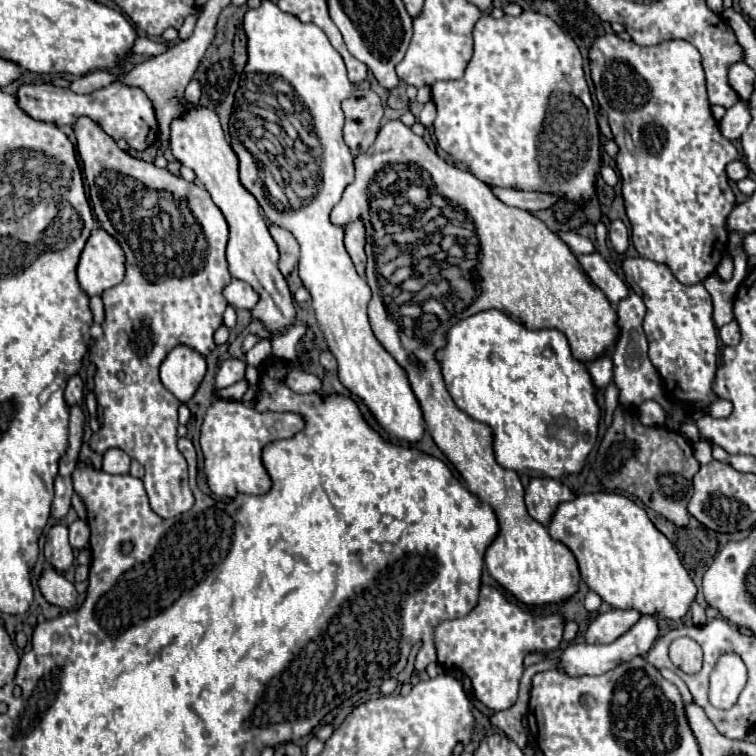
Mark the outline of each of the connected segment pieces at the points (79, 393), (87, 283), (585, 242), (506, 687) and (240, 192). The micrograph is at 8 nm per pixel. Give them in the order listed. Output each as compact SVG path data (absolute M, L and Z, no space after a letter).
M73 375L67 383L67 389L65 389L65 401L69 405L81 405L83 401L83 381L79 375Z
M99 227L89 237L77 265L77 279L89 297L101 295L125 279L125 253L105 229Z
M557 231L557 235L569 245L569 249L573 253L591 253L591 251L595 251L593 243L587 237L581 237L581 235L573 233L573 231Z
M483 585L473 611L461 619L445 621L435 629L437 661L443 667L461 669L473 685L475 697L489 709L509 709L517 701L523 659L527 653L549 653L563 641L565 617L561 613L535 613L515 603L509 595L493 585Z
M189 105L189 109L181 117L171 121L169 145L175 159L195 171L197 179L205 185L213 203L219 207L229 225L229 243L227 243L229 271L235 279L249 283L261 297L259 303L251 309L253 317L261 319L277 335L285 333L285 325L291 325L297 319L287 281L277 269L279 251L273 237L269 235L257 199L243 187L239 179L239 159L223 135L217 113L201 105Z

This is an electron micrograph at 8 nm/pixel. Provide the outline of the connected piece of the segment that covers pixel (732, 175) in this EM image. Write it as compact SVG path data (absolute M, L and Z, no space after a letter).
M733 161L733 163L729 163L729 167L727 167L727 175L729 175L729 179L733 179L733 181L745 179L747 173L749 173L749 169L747 169L747 165L741 163L741 161Z

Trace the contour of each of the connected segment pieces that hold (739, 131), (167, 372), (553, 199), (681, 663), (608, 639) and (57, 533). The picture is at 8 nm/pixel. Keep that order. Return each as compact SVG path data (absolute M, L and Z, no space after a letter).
M745 101L735 103L733 107L729 107L723 115L723 119L719 121L719 131L725 139L735 141L743 135L743 131L747 129L747 125L751 122L749 107Z
M175 347L161 363L161 381L181 401L187 403L205 375L205 357L189 347Z
M495 187L493 193L507 205L525 209L525 211L539 211L549 209L557 203L557 195L553 193L541 193L541 191L519 191L519 189L501 189Z
M681 637L675 639L669 647L669 657L673 661L675 667L679 667L683 673L699 673L701 671L701 647L689 639L689 637Z
M609 609L607 613L599 613L589 625L585 639L587 643L613 643L617 637L627 633L639 621L639 617L641 613L635 609Z
M57 523L49 529L45 541L45 559L57 569L67 571L73 563L73 549L69 545L69 529L63 523Z

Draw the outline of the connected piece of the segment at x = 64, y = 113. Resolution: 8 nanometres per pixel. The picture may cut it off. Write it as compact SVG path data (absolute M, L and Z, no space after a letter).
M31 83L31 85L21 85L15 97L17 97L17 105L33 119L55 123L55 125L73 125L77 117L87 115L93 121L97 121L103 127L103 131L111 135L115 141L125 139L129 147L137 151L143 151L145 147L149 147L159 135L155 111L149 97L141 89L127 87L123 83L111 83L109 87L103 87L89 95L79 95L79 93L73 93L71 89L55 87L51 83Z

